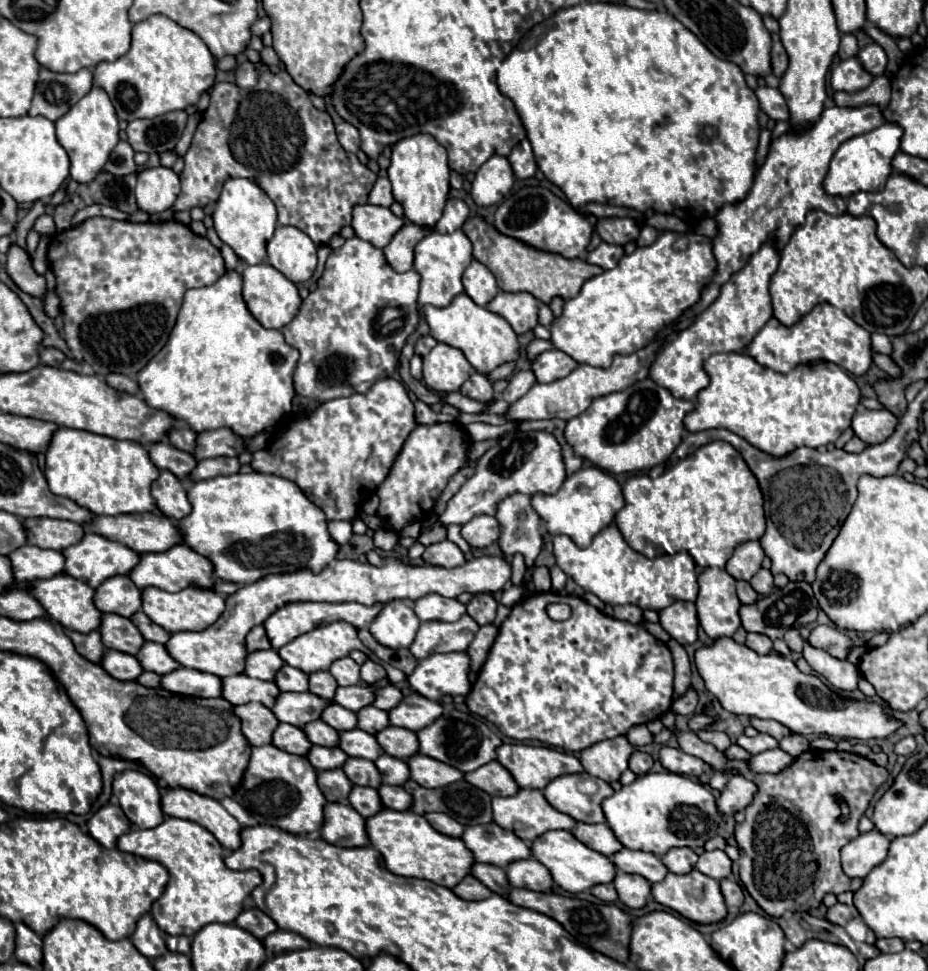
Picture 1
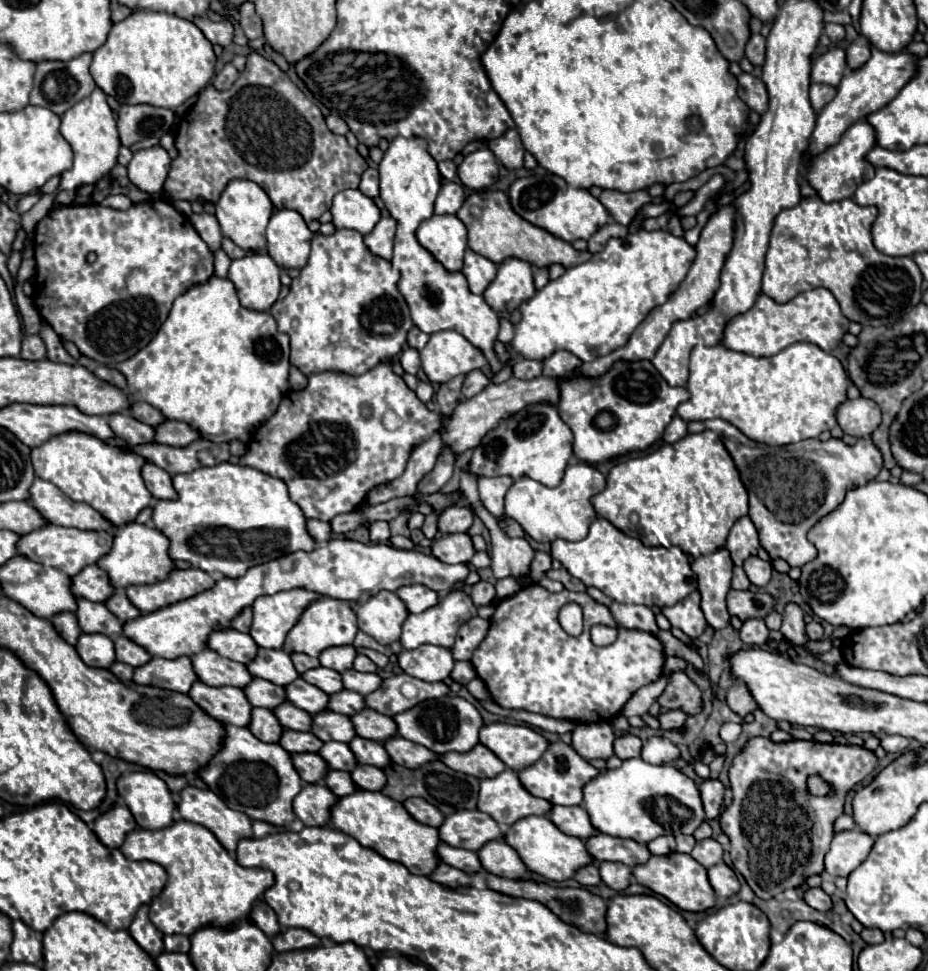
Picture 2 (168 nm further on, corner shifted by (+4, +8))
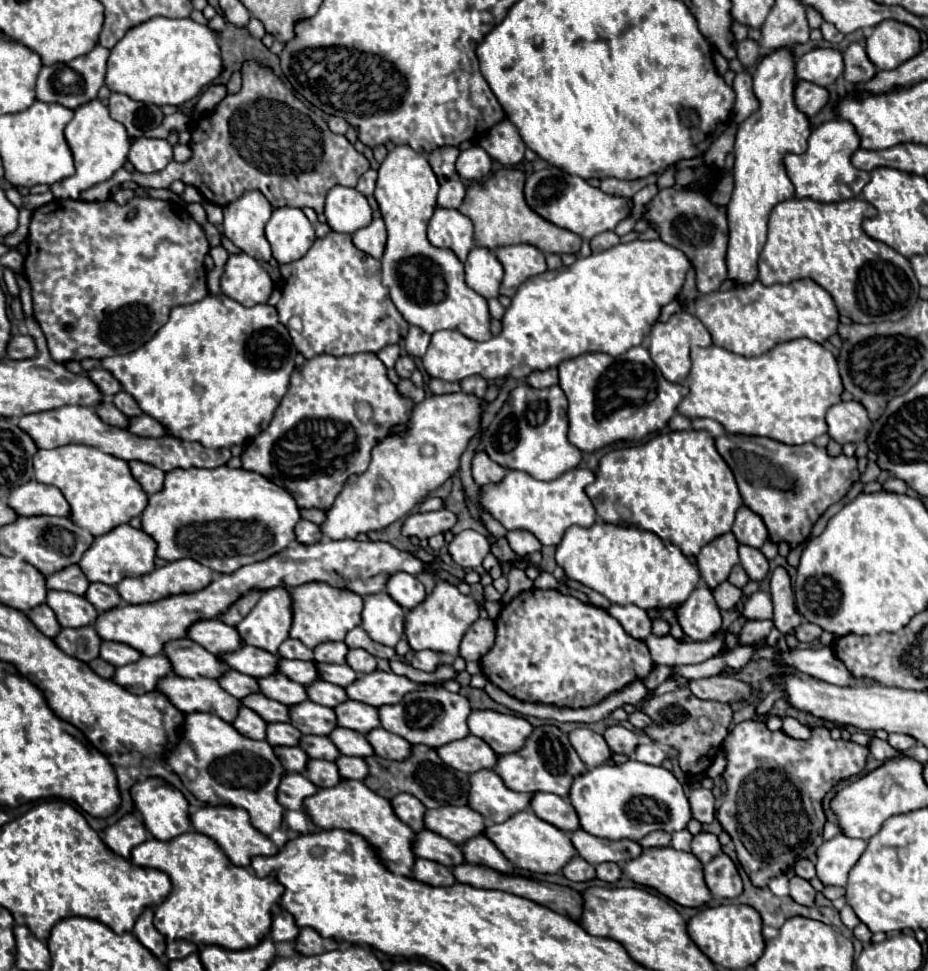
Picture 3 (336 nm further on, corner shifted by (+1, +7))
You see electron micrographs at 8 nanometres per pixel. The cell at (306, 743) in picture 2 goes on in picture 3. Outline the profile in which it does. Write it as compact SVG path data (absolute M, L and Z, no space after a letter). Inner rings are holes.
M272 722L266 728L266 742L270 746L298 746L300 732L288 722Z

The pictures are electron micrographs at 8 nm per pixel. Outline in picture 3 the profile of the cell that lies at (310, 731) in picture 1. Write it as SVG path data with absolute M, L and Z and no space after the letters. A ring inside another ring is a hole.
M250 694L240 700L244 706L254 710L266 722L288 722L288 708L276 700L270 700L262 694Z

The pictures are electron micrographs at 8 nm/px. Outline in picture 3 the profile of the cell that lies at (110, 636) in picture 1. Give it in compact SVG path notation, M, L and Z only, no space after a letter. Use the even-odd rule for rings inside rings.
M48 590L46 604L54 610L58 624L64 628L88 626L92 624L92 618L96 618L98 614L96 608L84 596L76 596L72 592Z

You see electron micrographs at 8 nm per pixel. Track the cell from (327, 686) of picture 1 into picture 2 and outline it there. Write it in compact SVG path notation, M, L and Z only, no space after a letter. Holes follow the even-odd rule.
M291 653L291 659L293 659L293 665L295 665L295 669L297 669L299 675L303 675L303 673L309 671L309 669L317 669L317 667L321 665L319 659L315 659L315 657L305 657L303 653Z

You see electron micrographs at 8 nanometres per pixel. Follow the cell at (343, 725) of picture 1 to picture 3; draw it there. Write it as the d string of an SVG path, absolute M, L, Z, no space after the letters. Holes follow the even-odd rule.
M280 672L260 678L258 680L258 688L260 688L260 692L266 698L276 700L276 702L286 704L286 706L292 706L296 702L308 700L308 696L304 694L304 686L296 684L296 682L288 680L288 678L284 678L284 674L280 674Z

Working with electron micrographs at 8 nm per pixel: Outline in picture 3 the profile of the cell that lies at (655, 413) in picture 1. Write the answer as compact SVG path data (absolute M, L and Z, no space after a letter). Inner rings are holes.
M644 346L612 358L602 352L586 352L558 366L560 388L568 398L568 440L582 452L594 452L618 440L642 440L666 428L688 388L662 376Z

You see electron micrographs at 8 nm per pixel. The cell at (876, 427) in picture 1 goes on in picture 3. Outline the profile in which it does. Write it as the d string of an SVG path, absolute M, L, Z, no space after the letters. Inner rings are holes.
M838 402L826 414L828 436L836 440L840 446L846 442L860 444L868 432L870 418L860 402Z

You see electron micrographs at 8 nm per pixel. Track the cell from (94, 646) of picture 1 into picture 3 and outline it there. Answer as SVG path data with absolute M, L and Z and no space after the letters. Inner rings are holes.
M44 604L28 610L26 616L28 616L30 622L32 622L44 636L48 636L48 638L56 636L58 630L60 630L60 624L56 622L56 616L54 616L52 610L48 610L48 606L44 606Z

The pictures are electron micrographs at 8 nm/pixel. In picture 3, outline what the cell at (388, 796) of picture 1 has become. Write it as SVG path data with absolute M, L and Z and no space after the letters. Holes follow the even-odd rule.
M338 756L334 764L338 766L338 772L342 774L342 778L362 780L364 774L368 774L368 766L364 766L364 760L356 756Z

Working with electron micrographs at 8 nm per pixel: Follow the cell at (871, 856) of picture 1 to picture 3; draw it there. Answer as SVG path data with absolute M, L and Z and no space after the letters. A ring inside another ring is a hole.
M844 834L834 836L816 850L816 876L824 886L846 886L848 872L856 866L864 850L864 840Z

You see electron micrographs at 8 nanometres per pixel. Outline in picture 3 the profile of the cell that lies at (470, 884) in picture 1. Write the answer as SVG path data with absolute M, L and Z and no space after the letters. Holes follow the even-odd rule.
M422 858L414 860L410 878L424 882L428 886L452 886L456 882L452 872L446 866L440 866L438 862L428 862L428 860L422 860Z

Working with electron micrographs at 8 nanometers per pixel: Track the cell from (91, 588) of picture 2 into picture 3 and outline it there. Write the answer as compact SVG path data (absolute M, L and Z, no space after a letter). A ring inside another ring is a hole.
M74 564L74 566L66 566L50 576L46 576L46 586L52 590L66 590L72 594L82 596L84 590L88 588L88 578L84 578L82 570Z

